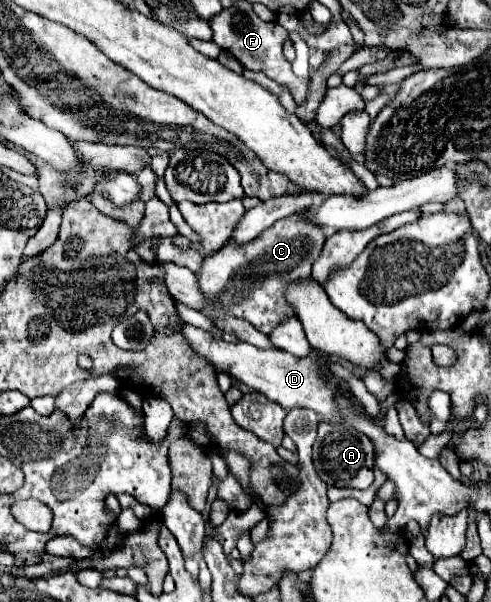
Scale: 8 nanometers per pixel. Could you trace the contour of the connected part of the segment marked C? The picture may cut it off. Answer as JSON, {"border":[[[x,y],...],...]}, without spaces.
{"border":[[[295,213],[277,221],[249,243],[239,245],[233,241],[207,255],[201,273],[197,275],[201,291],[209,301],[207,317],[231,313],[269,335],[283,319],[295,317],[295,309],[287,301],[285,289],[289,283],[309,279],[311,265],[319,257],[325,241],[323,227],[311,223],[301,213]]]}

